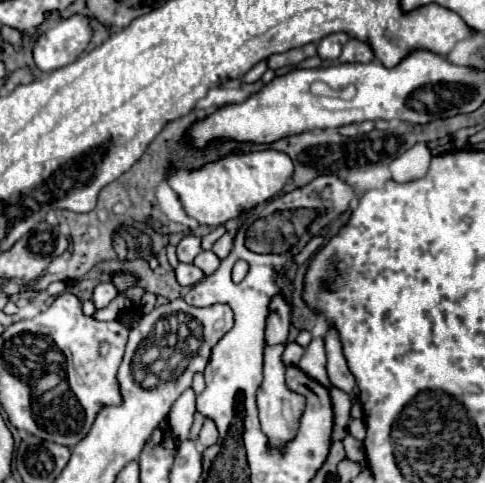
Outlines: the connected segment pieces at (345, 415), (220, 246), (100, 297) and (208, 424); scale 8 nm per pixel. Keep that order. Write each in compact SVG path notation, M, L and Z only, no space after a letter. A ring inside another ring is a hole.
M333 388L331 390L331 402L333 402L333 412L335 412L333 440L343 440L347 436L347 428L349 428L349 422L351 422L353 398L349 394L345 394L343 390Z
M225 234L223 238L219 238L219 242L215 242L213 252L215 252L219 258L225 258L225 256L229 256L229 252L231 252L231 244L233 244L233 238L231 238L229 234Z
M101 282L93 292L93 302L95 302L97 308L105 308L105 306L109 306L109 302L113 298L117 298L117 294L119 294L119 290L115 288L115 284Z
M205 418L205 424L203 424L201 434L199 434L199 442L203 446L213 446L213 444L217 444L217 440L219 440L219 432L215 428L215 422L211 418Z

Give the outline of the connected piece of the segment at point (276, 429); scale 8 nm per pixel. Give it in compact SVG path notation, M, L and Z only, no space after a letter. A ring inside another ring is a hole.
M283 344L265 348L263 384L257 390L257 406L259 406L259 414L261 414L261 430L265 432L265 436L269 440L269 448L275 450L275 452L283 452L285 444L295 438L295 432L299 428L299 416L303 414L303 408L305 408L305 398L287 388L285 364L283 364L281 356L283 356Z

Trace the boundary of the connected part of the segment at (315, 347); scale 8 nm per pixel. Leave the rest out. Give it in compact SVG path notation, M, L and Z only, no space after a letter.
M313 338L311 344L305 348L305 354L301 362L297 364L305 374L309 374L313 380L321 382L325 388L329 388L326 370L326 352L323 338Z

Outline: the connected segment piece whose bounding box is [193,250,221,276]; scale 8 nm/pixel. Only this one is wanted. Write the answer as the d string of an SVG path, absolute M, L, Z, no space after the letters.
M203 250L203 252L193 260L193 264L195 264L197 268L201 268L205 276L209 276L211 272L215 272L215 268L219 268L221 260L219 260L213 252L205 252L205 250Z

